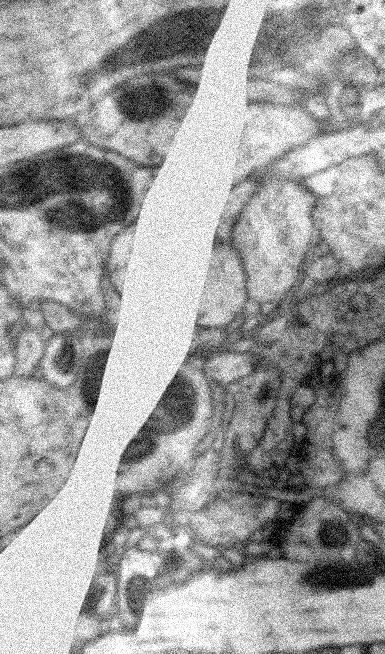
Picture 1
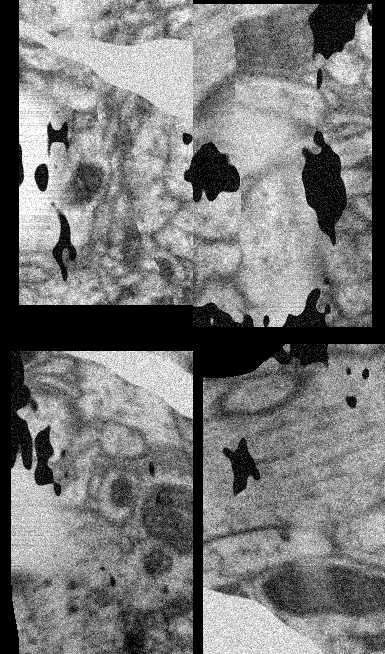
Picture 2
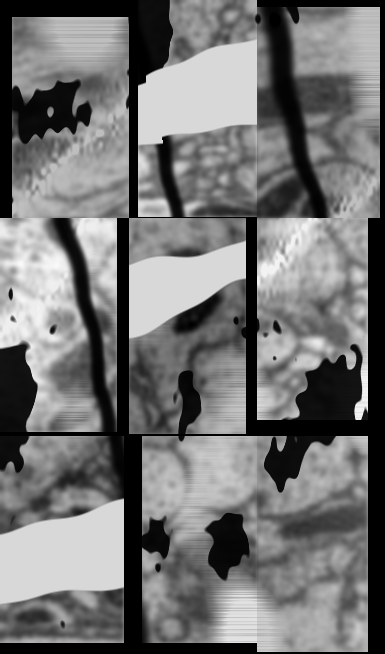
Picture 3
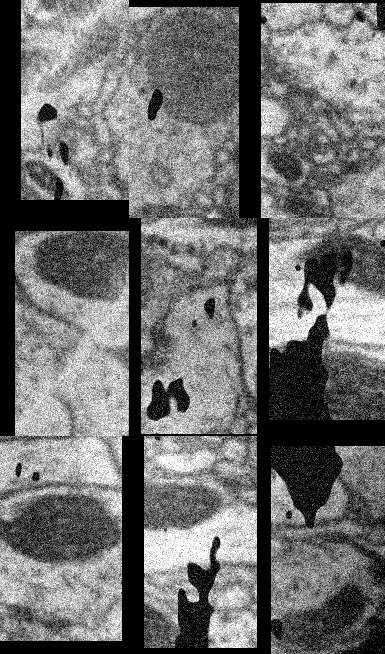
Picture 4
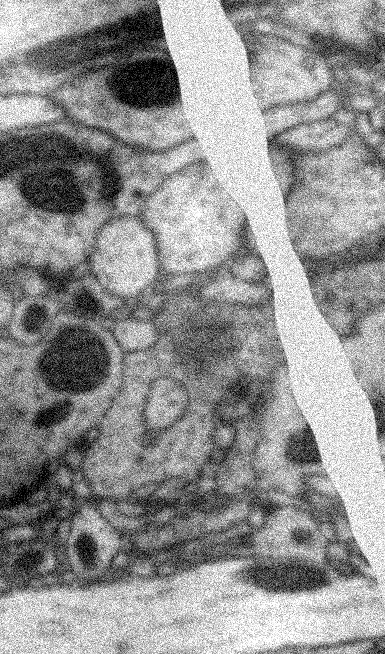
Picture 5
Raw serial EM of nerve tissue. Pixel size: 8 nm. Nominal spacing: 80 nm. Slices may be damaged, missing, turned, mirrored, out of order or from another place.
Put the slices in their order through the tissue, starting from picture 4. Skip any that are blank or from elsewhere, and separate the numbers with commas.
4, 3, 5, 1, 2

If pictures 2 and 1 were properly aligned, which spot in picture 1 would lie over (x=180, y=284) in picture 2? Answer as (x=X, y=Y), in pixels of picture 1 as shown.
(x=355, y=548)

